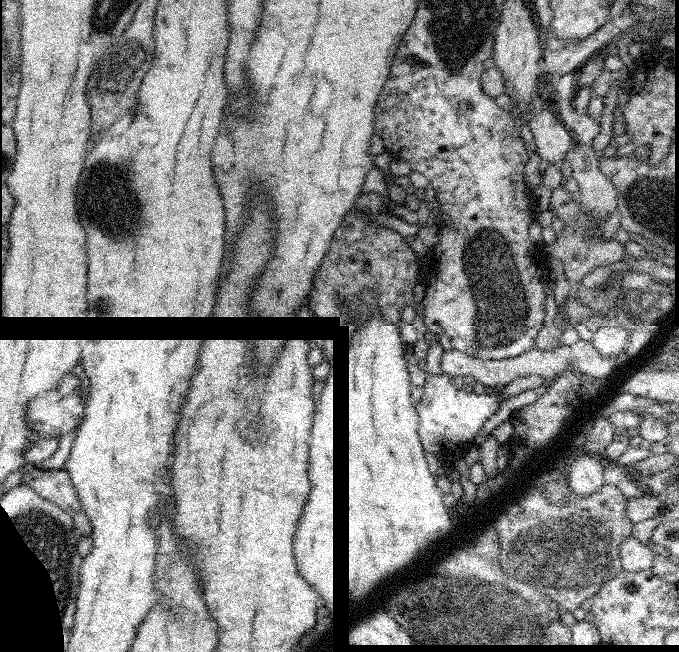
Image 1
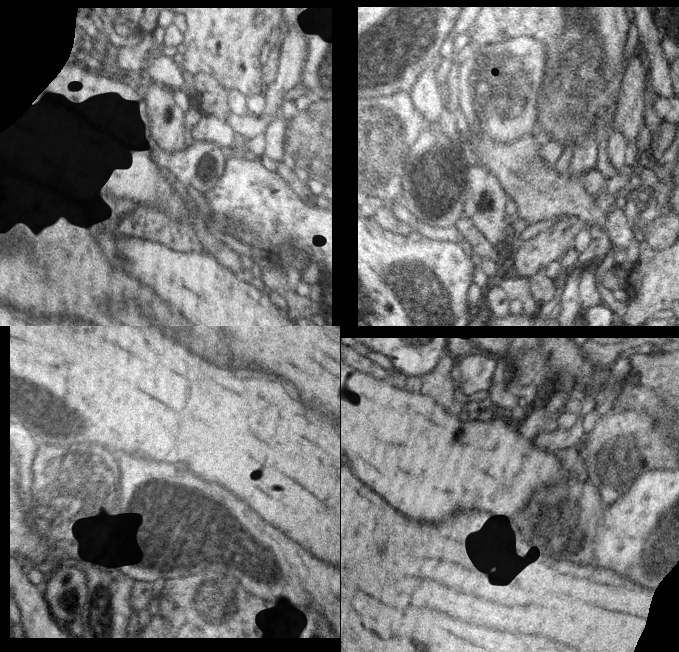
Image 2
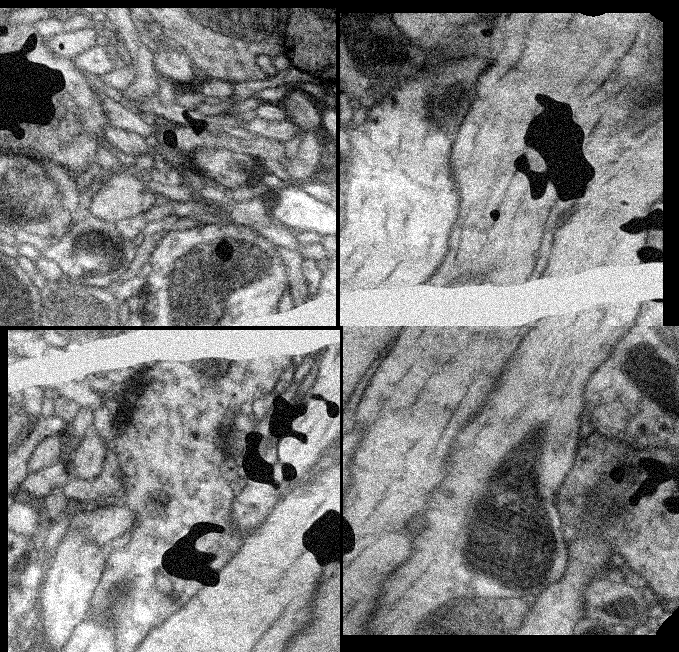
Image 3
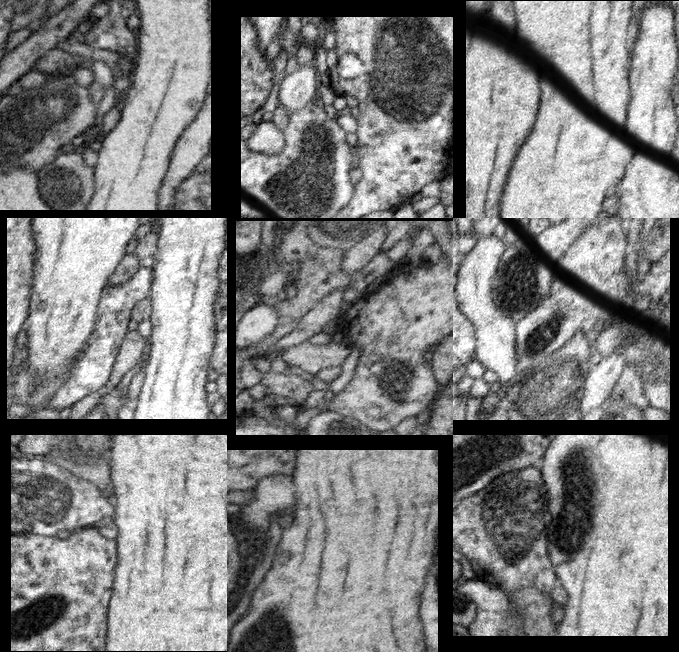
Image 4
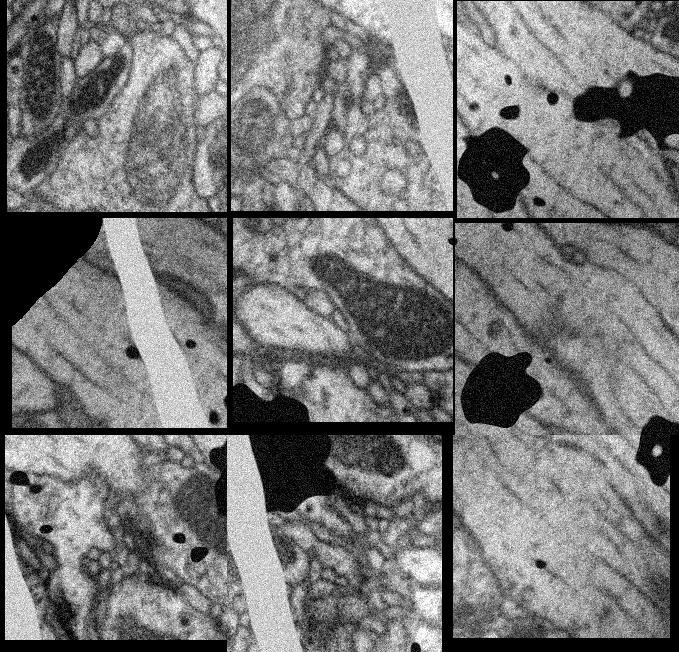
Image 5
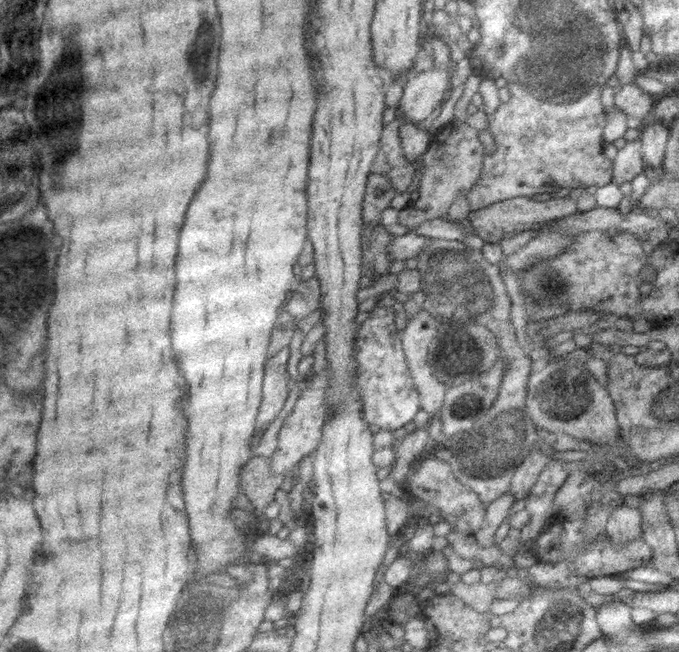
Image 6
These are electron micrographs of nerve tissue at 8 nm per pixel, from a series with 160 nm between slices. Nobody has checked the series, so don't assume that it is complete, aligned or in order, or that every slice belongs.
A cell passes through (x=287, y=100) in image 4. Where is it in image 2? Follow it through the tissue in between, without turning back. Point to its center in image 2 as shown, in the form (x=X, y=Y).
(x=168, y=124)

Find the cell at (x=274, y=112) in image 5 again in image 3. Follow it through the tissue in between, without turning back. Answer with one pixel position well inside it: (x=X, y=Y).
(x=214, y=23)

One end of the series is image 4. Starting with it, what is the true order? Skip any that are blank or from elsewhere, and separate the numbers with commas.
4, 6, 2, 3, 1, 5

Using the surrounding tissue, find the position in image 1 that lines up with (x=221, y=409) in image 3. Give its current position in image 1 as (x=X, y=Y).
(x=456, y=229)

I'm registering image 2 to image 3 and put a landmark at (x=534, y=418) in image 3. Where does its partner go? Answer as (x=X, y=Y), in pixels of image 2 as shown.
(x=289, y=573)

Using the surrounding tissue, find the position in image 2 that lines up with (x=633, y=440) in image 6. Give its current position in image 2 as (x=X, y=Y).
(x=592, y=31)

